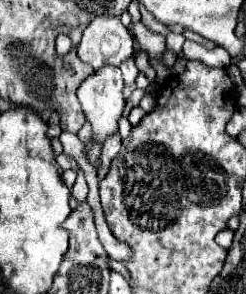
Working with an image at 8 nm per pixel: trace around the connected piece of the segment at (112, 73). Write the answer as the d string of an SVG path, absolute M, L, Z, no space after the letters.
M102 67L102 71L96 71L86 79L80 89L78 89L78 99L82 103L86 121L92 125L92 137L86 143L86 159L88 163L98 169L100 167L100 155L102 155L102 145L104 139L118 133L118 119L124 113L126 99L124 99L124 83L122 83L122 73L118 67Z

